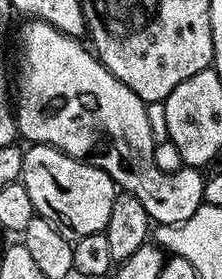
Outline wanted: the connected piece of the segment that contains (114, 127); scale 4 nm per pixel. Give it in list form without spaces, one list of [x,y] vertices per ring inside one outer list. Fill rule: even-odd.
[[[43,20],[27,24],[30,25],[22,36],[22,44],[26,47],[22,52],[22,81],[18,88],[16,84],[16,119],[21,139],[35,144],[50,144],[72,158],[95,164],[114,179],[121,191],[136,197],[155,225],[177,228],[186,224],[204,203],[206,176],[203,169],[164,170],[156,166],[155,142],[146,113],[146,101],[117,80],[81,39],[65,36]]]

